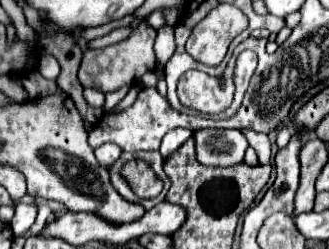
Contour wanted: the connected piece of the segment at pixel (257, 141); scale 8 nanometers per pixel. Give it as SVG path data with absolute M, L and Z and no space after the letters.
M248 127L246 129L240 129L240 131L244 131L250 147L256 149L256 153L260 155L260 161L264 161L264 165L270 163L270 139L268 139L268 135L256 133L254 129L248 129Z

